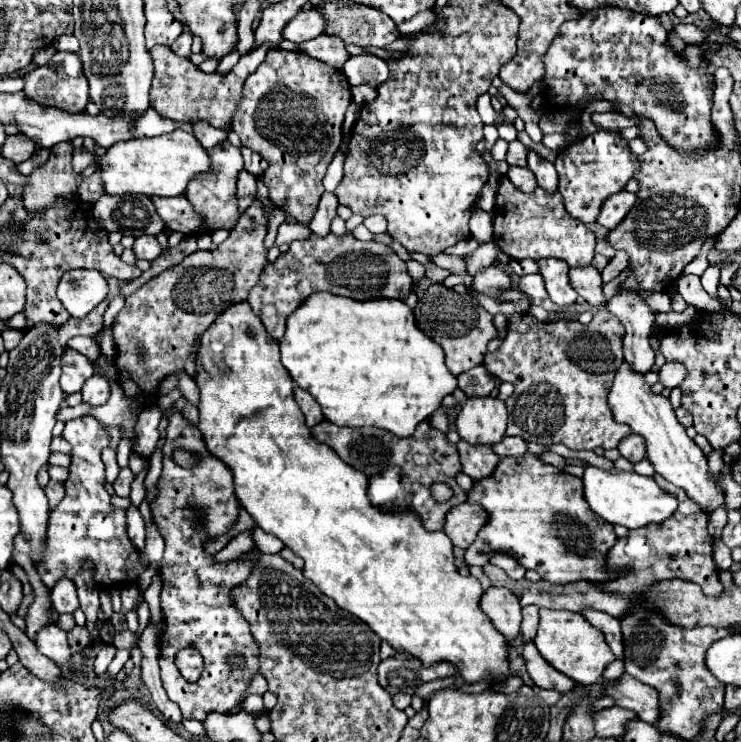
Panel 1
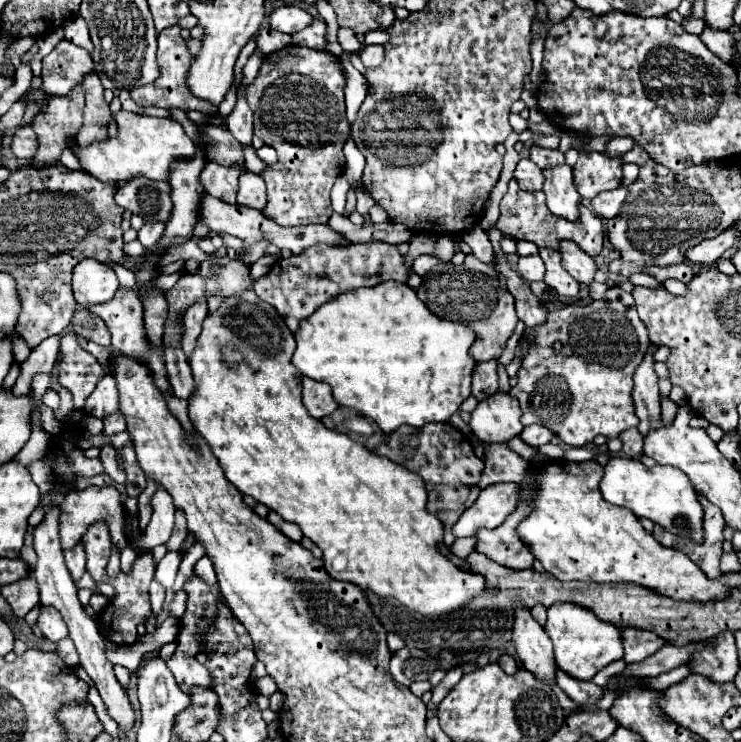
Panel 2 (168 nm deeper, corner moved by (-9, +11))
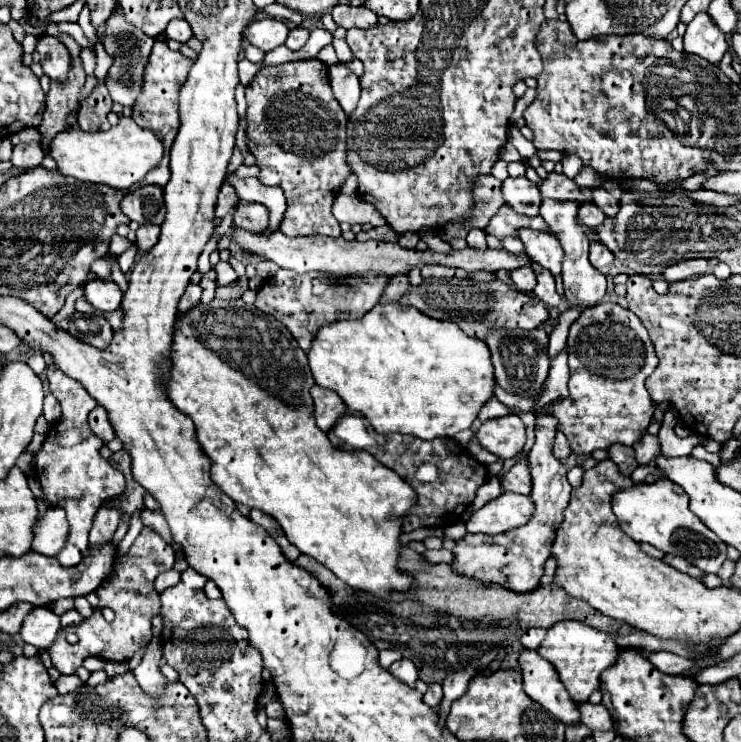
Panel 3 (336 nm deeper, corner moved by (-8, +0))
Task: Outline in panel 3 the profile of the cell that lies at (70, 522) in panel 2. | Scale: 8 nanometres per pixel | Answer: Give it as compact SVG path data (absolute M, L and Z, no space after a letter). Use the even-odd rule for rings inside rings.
M61 507L47 509L47 513L35 523L33 531L33 551L55 557L65 545L65 539L69 537L69 523L65 511L61 511Z

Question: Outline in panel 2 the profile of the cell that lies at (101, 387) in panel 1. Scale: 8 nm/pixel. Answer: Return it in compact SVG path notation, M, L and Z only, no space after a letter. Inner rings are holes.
M106 374L96 390L86 400L86 414L94 418L106 418L118 410L118 390L114 384L114 376Z

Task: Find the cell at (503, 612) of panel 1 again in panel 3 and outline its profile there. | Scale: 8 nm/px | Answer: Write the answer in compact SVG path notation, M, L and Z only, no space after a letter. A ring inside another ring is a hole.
M523 649L519 655L519 667L523 673L525 693L539 701L549 713L553 713L563 723L579 723L577 705L569 699L561 679L557 679L557 671L537 655L533 649Z

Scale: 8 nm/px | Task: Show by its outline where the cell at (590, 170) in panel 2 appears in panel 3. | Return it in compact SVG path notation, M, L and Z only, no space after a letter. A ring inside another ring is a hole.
M601 187L591 189L591 199L607 217L613 217L619 211L619 205L623 202L622 199L614 198L607 189L601 189Z

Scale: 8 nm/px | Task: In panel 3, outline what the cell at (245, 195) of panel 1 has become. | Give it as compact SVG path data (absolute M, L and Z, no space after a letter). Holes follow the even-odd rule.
M239 201L233 221L237 227L243 227L251 233L261 233L269 225L269 209L261 207L259 203L249 203L249 201Z

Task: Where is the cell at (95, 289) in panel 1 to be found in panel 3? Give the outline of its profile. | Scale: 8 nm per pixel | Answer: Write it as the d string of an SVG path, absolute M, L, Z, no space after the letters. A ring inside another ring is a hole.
M91 279L83 285L83 297L99 311L113 311L123 295L111 279Z

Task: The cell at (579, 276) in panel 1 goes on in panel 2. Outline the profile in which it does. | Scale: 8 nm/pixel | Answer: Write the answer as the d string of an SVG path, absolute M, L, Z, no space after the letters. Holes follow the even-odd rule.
M560 240L560 256L562 256L562 268L572 276L576 278L578 282L582 284L590 284L594 280L594 272L598 270L596 268L596 262L594 258L586 256L586 252L582 252L578 248L578 244L574 244L572 240Z

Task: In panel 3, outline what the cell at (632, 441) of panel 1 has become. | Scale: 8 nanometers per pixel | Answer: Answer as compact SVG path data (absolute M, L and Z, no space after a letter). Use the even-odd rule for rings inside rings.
M613 445L613 447L609 447L609 459L619 465L623 475L629 475L637 467L637 461L633 459L633 447Z

